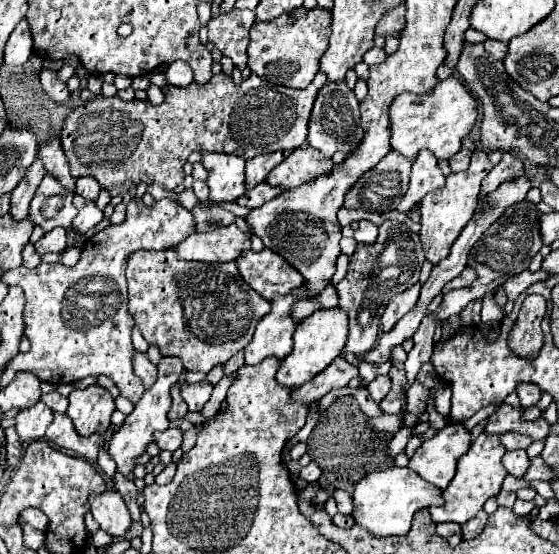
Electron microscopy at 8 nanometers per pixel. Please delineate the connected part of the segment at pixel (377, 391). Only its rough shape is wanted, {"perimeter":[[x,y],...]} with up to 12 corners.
{"perimeter":[[381,375],[367,385],[375,403],[391,389],[391,379]]}

